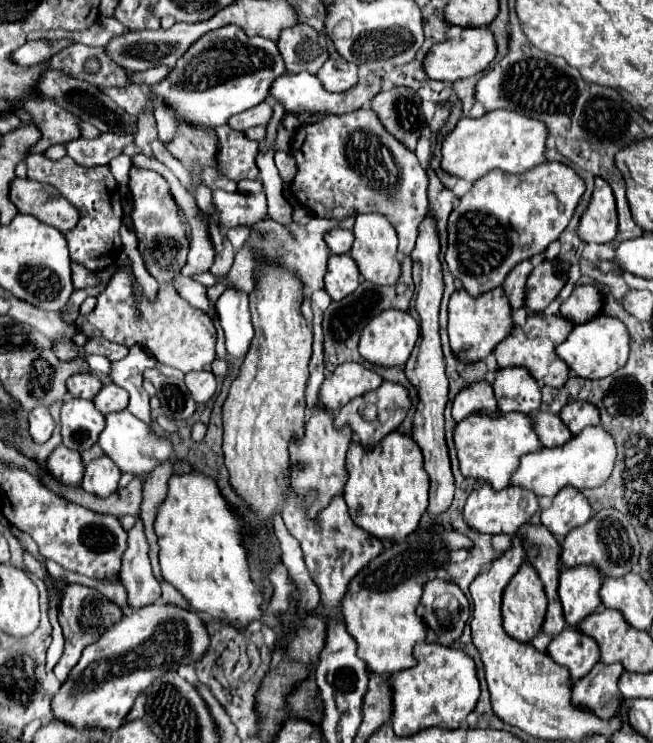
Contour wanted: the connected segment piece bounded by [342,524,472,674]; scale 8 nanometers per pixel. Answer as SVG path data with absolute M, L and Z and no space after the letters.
M438 524L412 532L402 544L394 544L378 558L370 560L348 584L342 600L342 614L348 632L358 642L358 656L374 674L394 674L416 664L412 648L426 638L426 626L416 614L422 596L422 584L430 570L448 562L448 550L468 550L472 542L454 530Z

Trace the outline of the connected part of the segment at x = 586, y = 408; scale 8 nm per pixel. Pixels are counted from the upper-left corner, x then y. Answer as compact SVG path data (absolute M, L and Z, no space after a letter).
M570 402L562 408L560 420L576 436L586 426L598 426L600 424L600 414L598 414L598 408L590 402Z

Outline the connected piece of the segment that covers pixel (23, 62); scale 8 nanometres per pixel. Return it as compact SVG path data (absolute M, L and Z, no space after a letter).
M34 40L34 42L26 42L26 46L14 50L14 54L10 58L14 58L14 62L18 62L20 66L32 66L38 62L44 62L46 58L54 56L58 50L66 48L68 44L72 44L70 40L56 40L52 44L46 44L42 40Z

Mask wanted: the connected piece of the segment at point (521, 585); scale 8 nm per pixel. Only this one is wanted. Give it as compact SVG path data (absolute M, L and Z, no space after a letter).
M524 562L520 566L520 570L512 576L512 582L502 592L504 630L520 642L530 642L530 638L540 632L540 626L544 622L544 616L546 616L546 604L548 604L548 600L546 600L542 580L538 578L538 572L534 570L534 566L530 566L530 562Z

